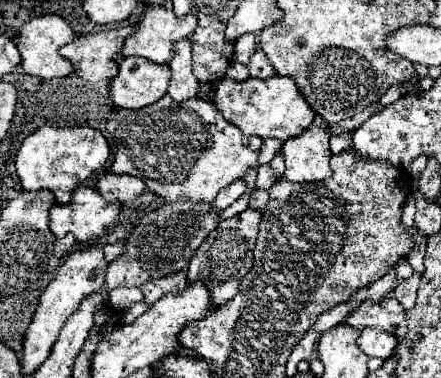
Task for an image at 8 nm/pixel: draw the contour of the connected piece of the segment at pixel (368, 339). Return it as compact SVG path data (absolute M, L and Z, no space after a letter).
M363 329L359 335L357 345L369 355L369 357L381 357L387 359L393 355L397 341L395 335L381 331L381 329Z

